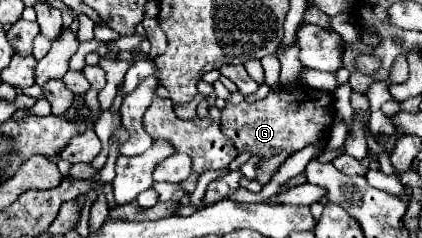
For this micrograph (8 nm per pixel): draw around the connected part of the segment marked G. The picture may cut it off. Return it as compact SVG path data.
M295 84L289 90L277 90L277 94L273 96L273 92L257 102L241 102L241 104L227 104L221 110L221 130L235 142L235 148L241 150L249 150L251 154L261 154L265 160L259 164L257 170L257 180L261 184L267 184L271 180L271 176L277 172L277 168L297 150L309 146L309 144L317 144L317 142L325 142L329 132L331 132L331 122L335 118L335 106L333 106L333 96L329 96L327 92L319 92L319 90L309 90L305 86Z

